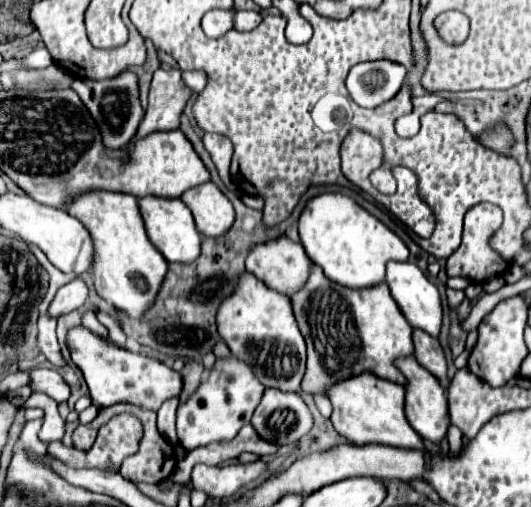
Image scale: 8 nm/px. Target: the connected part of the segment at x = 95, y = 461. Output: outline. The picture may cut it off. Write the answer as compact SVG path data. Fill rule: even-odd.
M121 414L121 416L111 418L99 430L99 436L97 436L97 440L89 452L77 452L75 448L63 446L61 442L51 442L47 446L47 452L53 454L55 458L59 458L61 462L65 462L67 466L73 466L73 468L101 468L101 470L113 470L115 472L117 466L125 460L125 456L131 456L133 452L137 452L139 442L141 442L141 422L135 416Z

